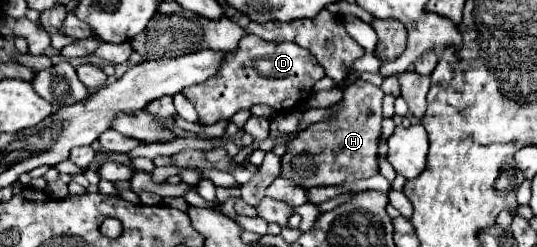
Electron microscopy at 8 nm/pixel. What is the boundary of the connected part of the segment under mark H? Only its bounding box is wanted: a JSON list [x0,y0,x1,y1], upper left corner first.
[282,80,384,190]

